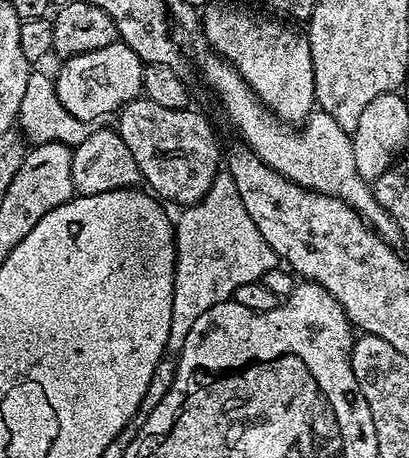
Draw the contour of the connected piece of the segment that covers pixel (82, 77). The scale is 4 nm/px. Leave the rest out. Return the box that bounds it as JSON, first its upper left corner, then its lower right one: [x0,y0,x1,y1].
[55,42,144,122]

